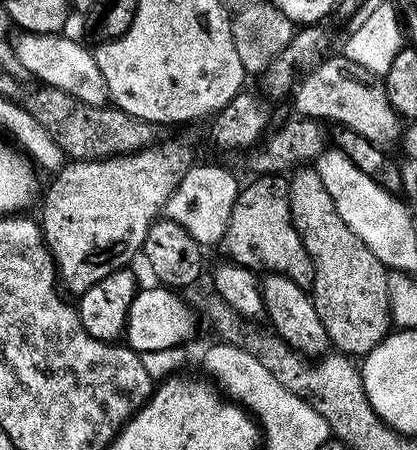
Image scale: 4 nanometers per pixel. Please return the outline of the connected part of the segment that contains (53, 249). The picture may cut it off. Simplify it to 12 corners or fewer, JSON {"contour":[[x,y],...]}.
{"contour":[[186,143],[66,161],[38,213],[59,285],[125,269],[193,165]]}

